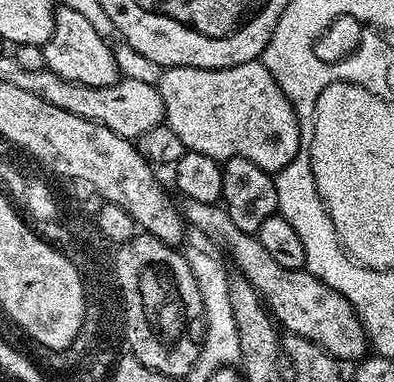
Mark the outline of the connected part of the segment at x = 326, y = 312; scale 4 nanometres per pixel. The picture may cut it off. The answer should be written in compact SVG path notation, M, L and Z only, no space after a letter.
M184 201L181 209L184 219L190 225L192 222L201 233L208 234L221 245L227 246L232 260L235 261L235 270L256 289L274 321L287 334L313 340L322 350L327 350L336 360L344 363L347 361L355 364L368 356L369 339L363 322L355 315L355 309L351 307L349 300L345 300L345 296L333 292L333 288L314 278L306 268L281 268L281 264L269 257L269 251L262 246L258 236L241 232L237 224L229 220L222 205Z

